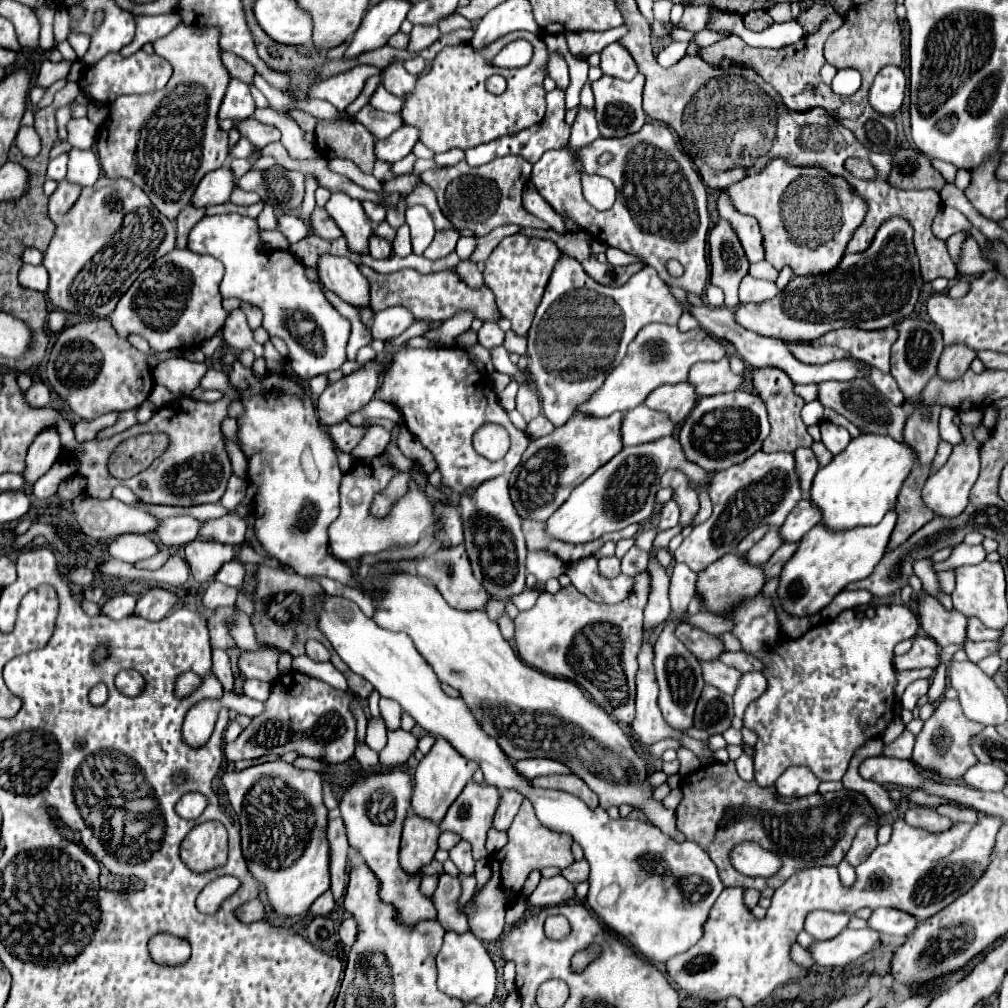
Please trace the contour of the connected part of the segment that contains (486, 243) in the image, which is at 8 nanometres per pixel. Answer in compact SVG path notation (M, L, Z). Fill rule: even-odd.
M510 224L510 226L498 226L496 230L492 230L490 234L486 234L486 236L476 236L476 248L474 248L474 252L472 252L472 256L468 258L470 262L484 262L490 254L492 254L492 250L498 246L498 242L502 240L502 238L506 238L506 236L510 236L510 234L516 234L520 228L518 226L514 226L514 224Z

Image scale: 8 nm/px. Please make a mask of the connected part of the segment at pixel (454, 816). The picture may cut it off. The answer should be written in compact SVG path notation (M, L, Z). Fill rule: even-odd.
M468 782L462 794L452 802L440 830L456 832L462 840L472 844L474 860L486 856L486 832L492 826L494 812L500 804L500 792L488 784Z

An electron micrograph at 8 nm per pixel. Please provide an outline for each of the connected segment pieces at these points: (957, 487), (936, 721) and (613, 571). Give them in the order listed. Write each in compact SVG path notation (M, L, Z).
M960 426L962 434L964 434L964 444L954 446L948 462L932 476L928 478L928 482L922 488L922 502L928 510L934 512L934 516L944 516L944 518L954 518L958 514L962 514L962 510L968 506L968 494L970 488L974 486L976 478L978 478L978 470L980 470L980 442L976 442L972 438L972 430L976 426Z
M942 700L936 712L924 722L922 732L916 736L912 760L914 764L934 770L944 778L950 778L950 780L962 778L966 770L974 764L972 736L974 736L974 722L964 718L964 712L958 708L958 700Z
M610 556L610 558L600 558L598 560L598 566L600 566L600 572L608 578L614 578L620 574L620 560L616 556Z

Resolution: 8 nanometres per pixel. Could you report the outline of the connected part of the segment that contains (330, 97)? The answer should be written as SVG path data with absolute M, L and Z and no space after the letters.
M356 66L344 74L316 82L310 90L310 98L320 98L334 104L338 110L346 110L346 106L352 104L362 92L366 80L380 72L382 70L376 66Z

